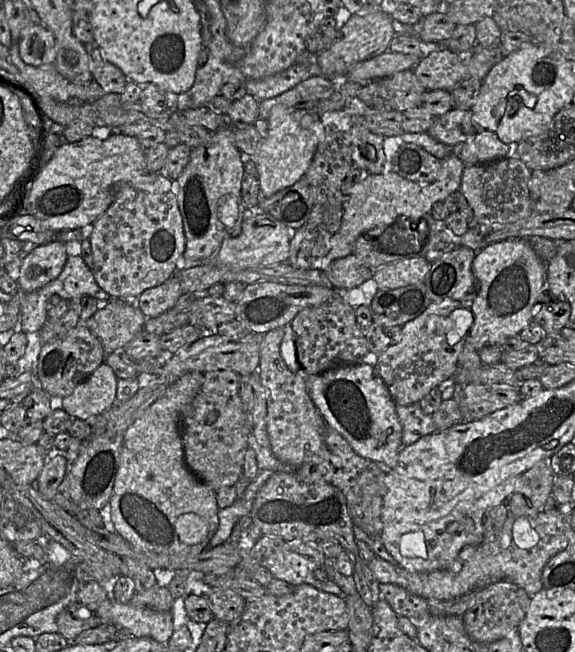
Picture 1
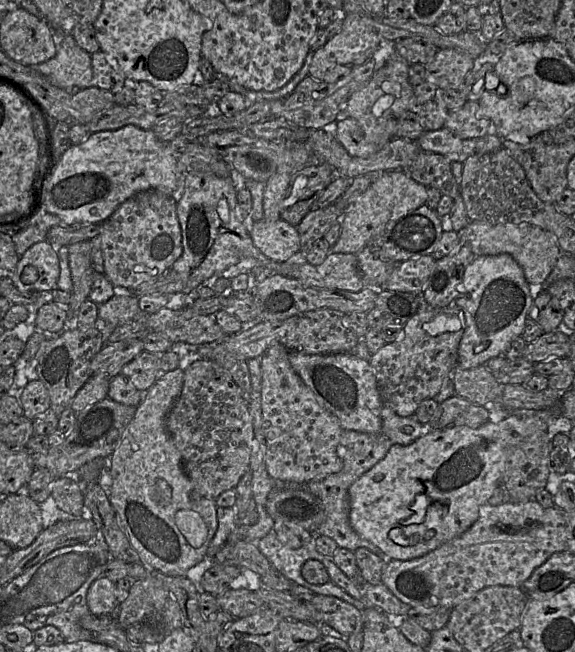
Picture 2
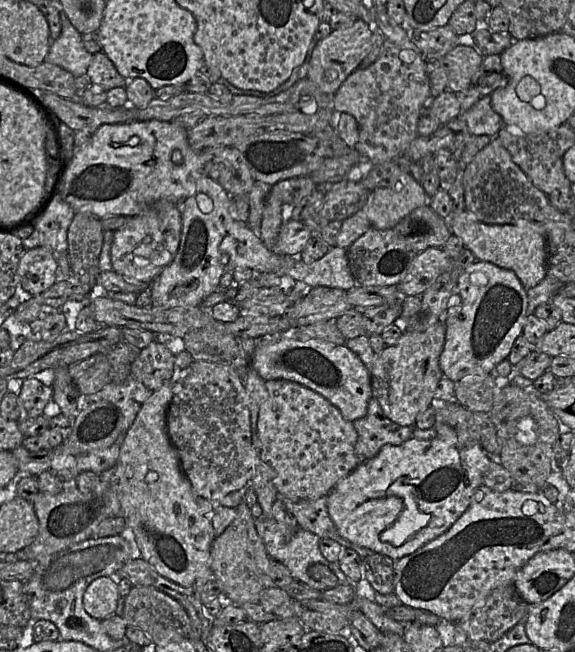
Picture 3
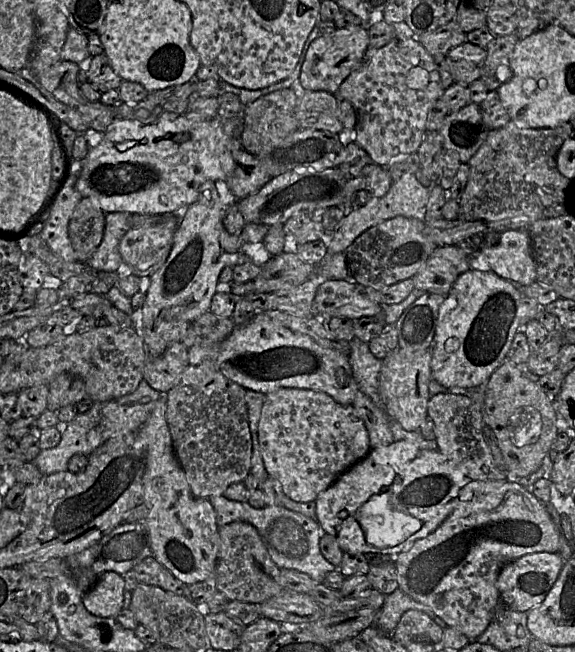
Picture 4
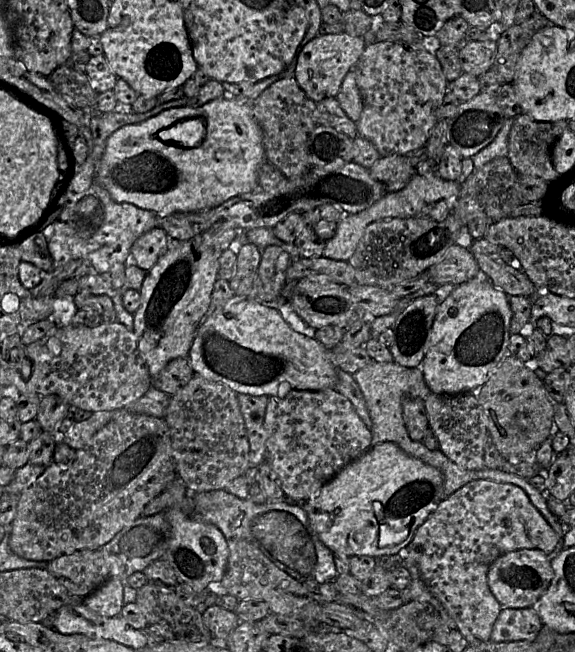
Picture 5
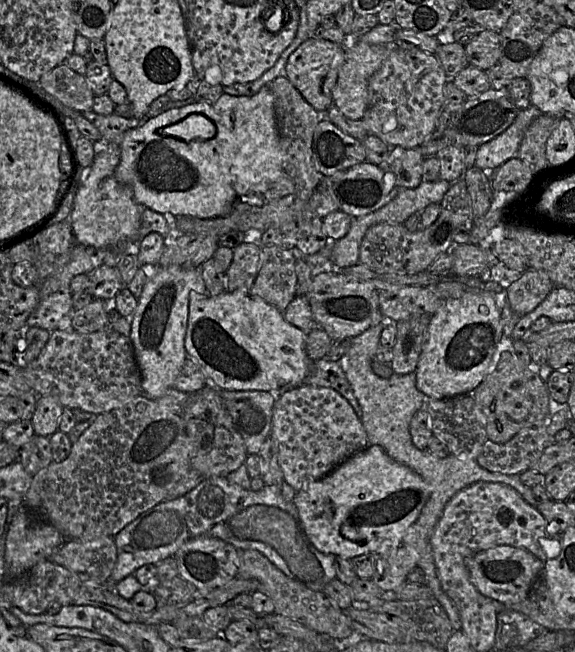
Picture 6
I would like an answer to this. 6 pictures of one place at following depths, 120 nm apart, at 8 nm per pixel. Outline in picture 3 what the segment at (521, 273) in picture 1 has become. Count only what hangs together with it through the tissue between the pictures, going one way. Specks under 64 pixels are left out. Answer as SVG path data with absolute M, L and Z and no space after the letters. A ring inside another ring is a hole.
M476 260L460 274L454 293L460 295L461 305L459 313L449 315L445 322L445 341L439 356L443 377L458 382L465 377L494 374L495 366L507 358L516 338L522 334L527 316L527 289L512 270Z

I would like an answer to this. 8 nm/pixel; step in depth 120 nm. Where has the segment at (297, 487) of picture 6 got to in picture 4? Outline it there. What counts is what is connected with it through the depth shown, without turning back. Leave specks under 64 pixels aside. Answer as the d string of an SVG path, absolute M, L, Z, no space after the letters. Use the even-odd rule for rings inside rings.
M279 388L266 394L259 421L258 439L269 477L281 483L288 498L301 503L315 501L322 491L371 449L364 422L355 415L352 405L341 405L324 392L299 388Z

